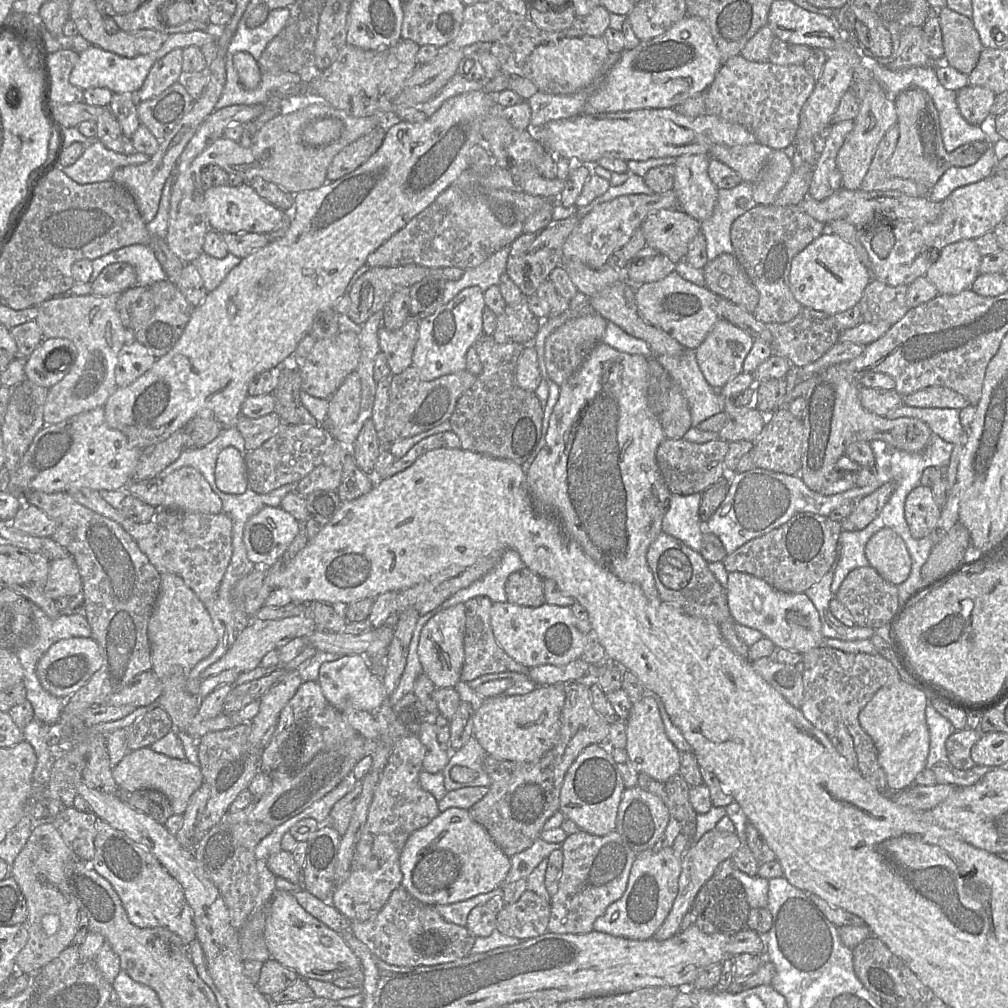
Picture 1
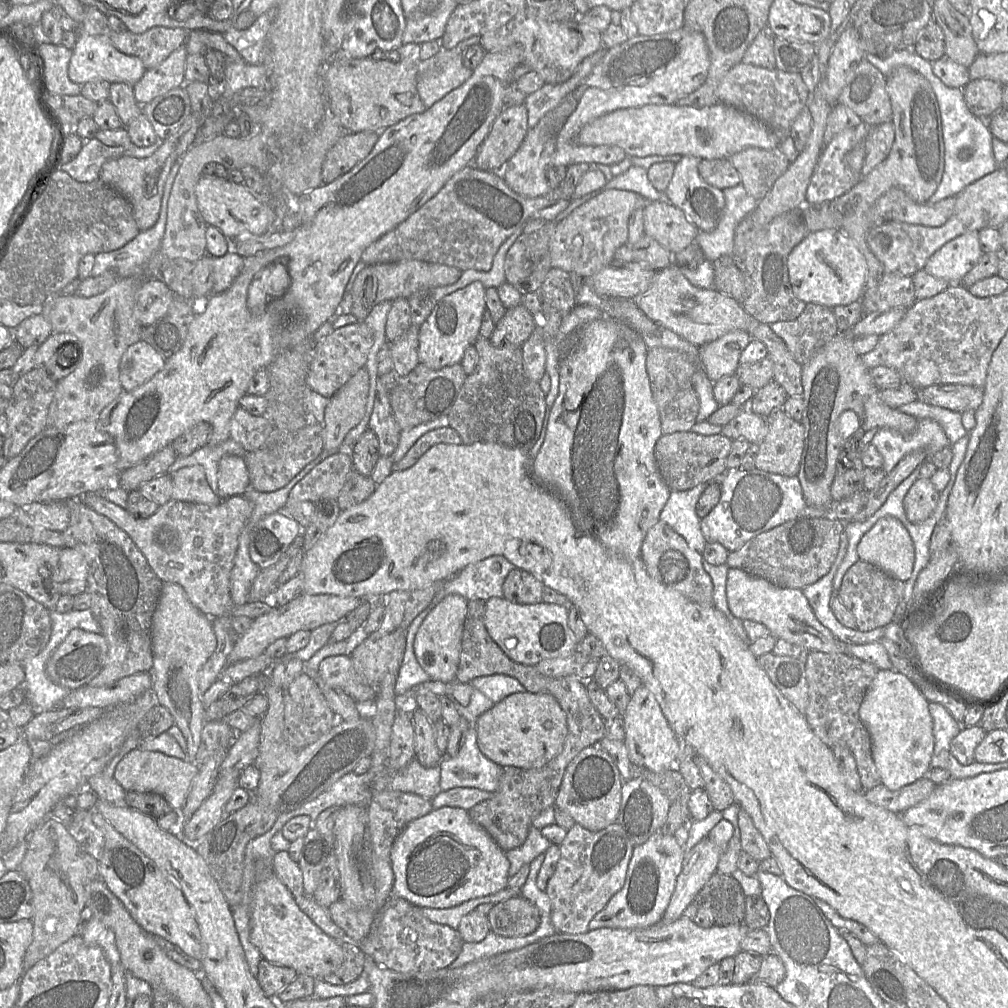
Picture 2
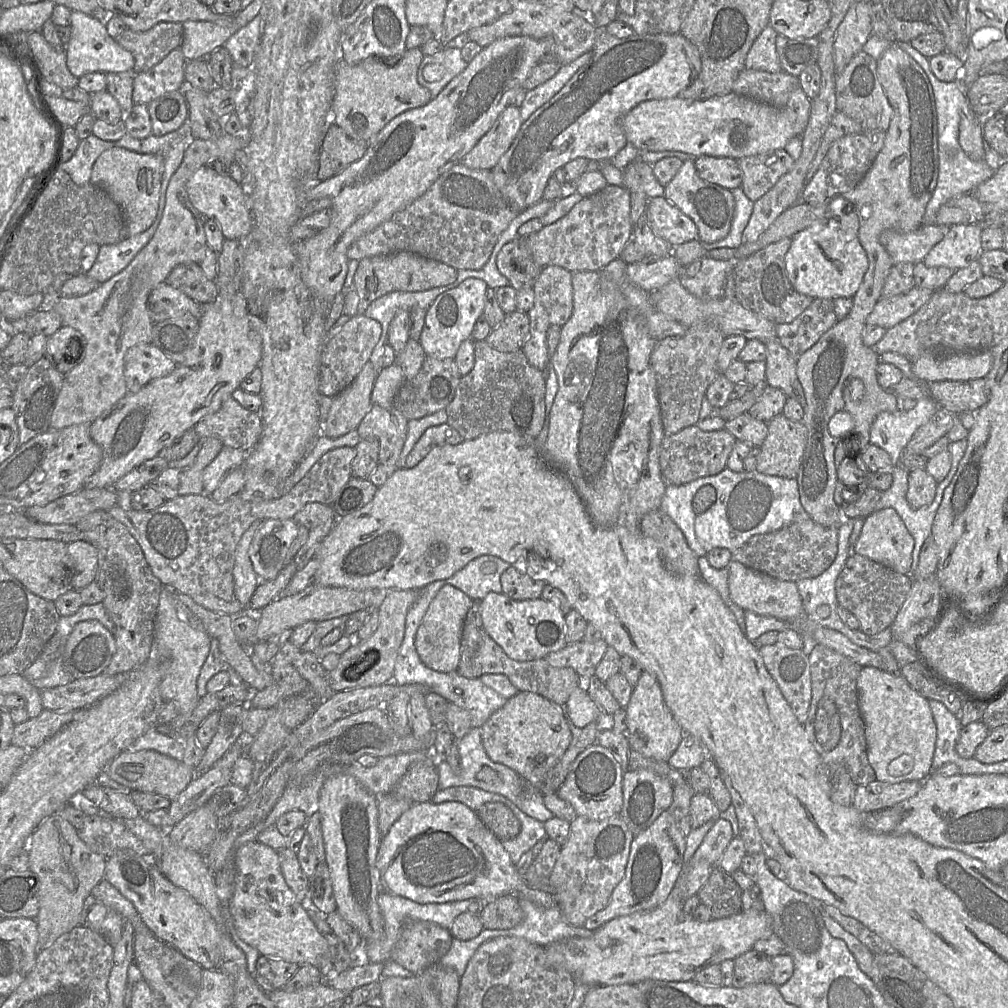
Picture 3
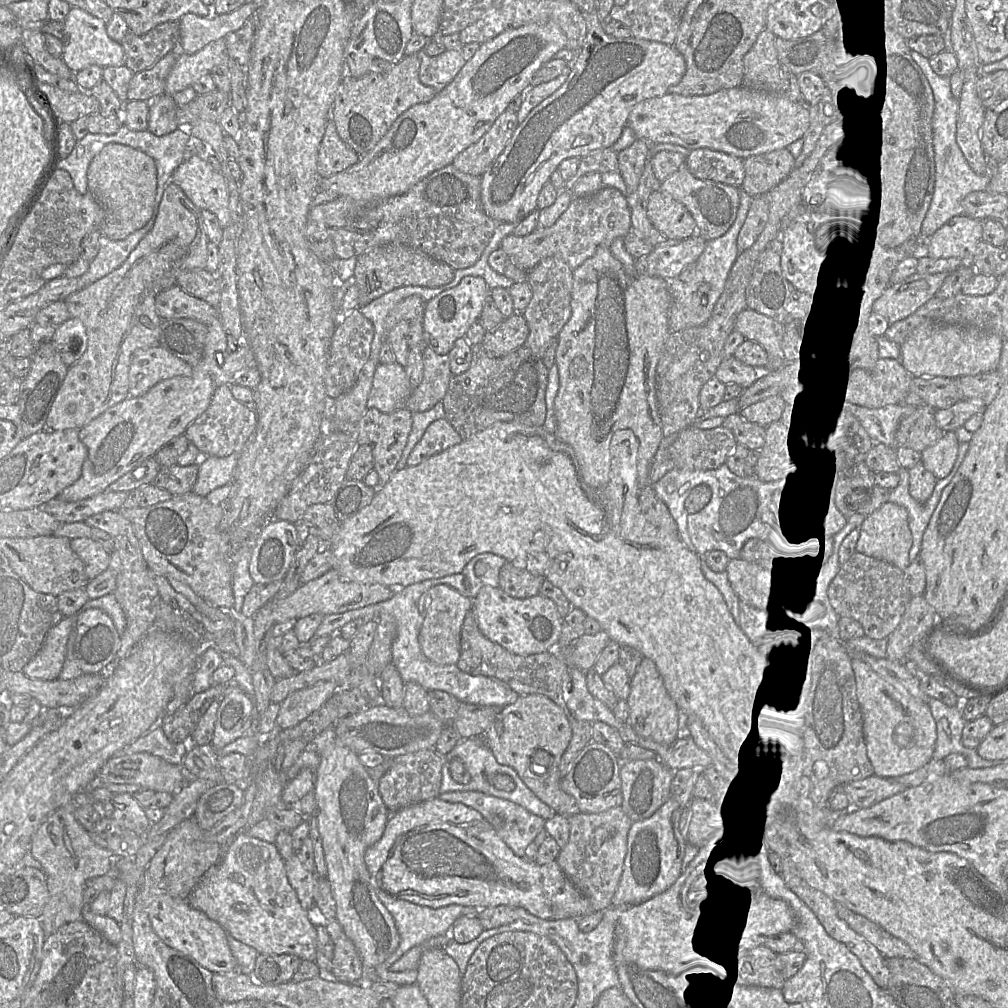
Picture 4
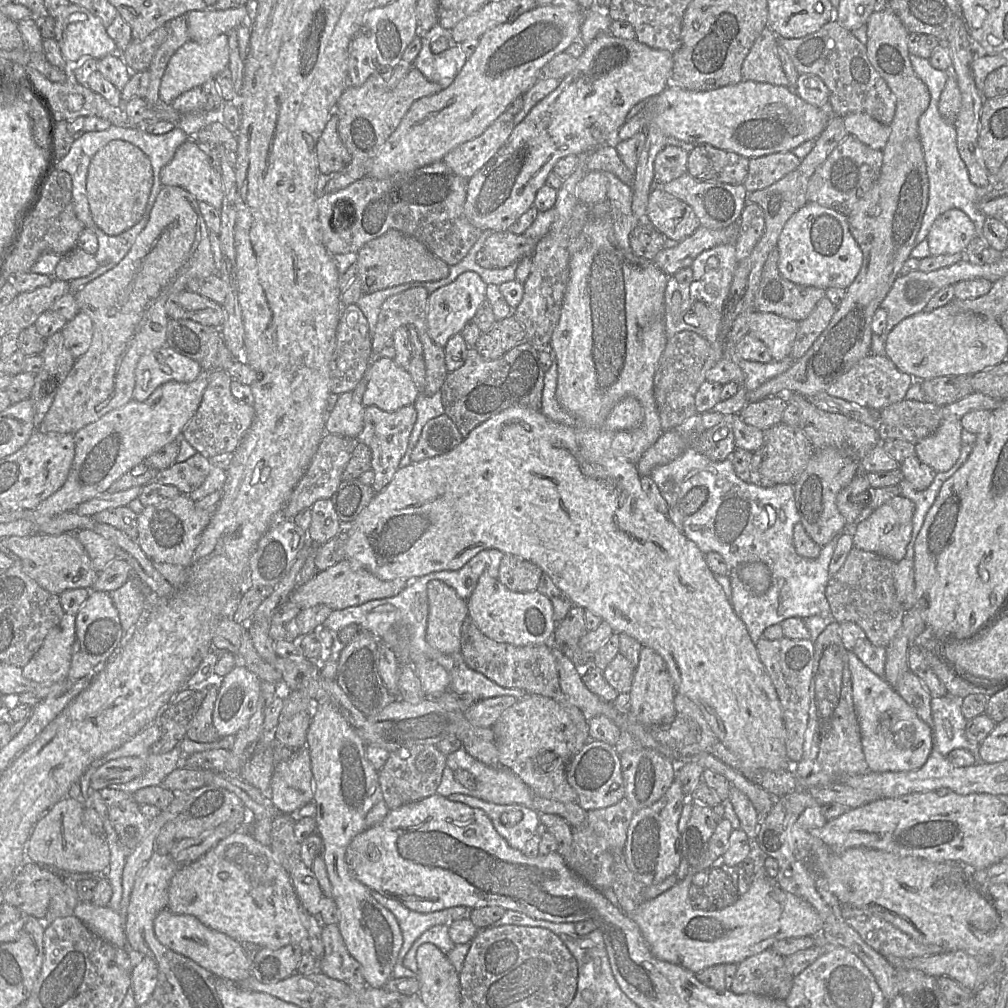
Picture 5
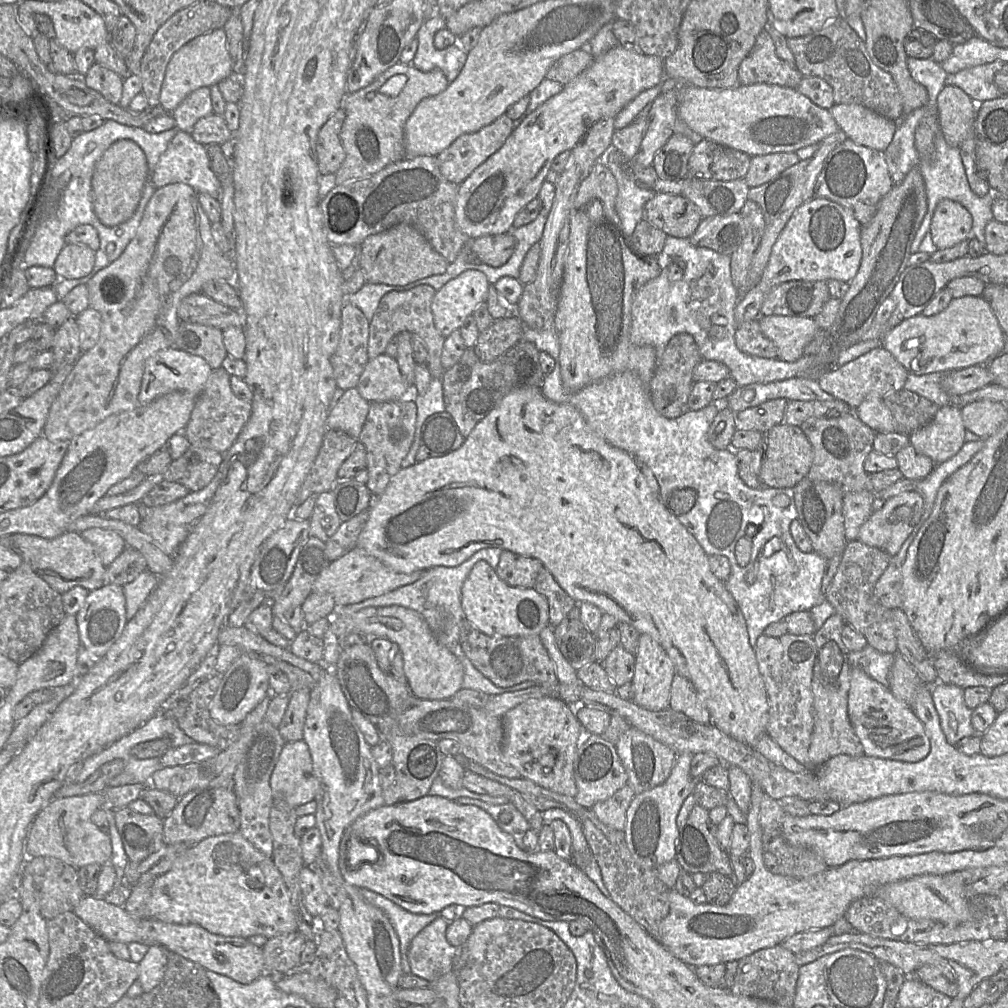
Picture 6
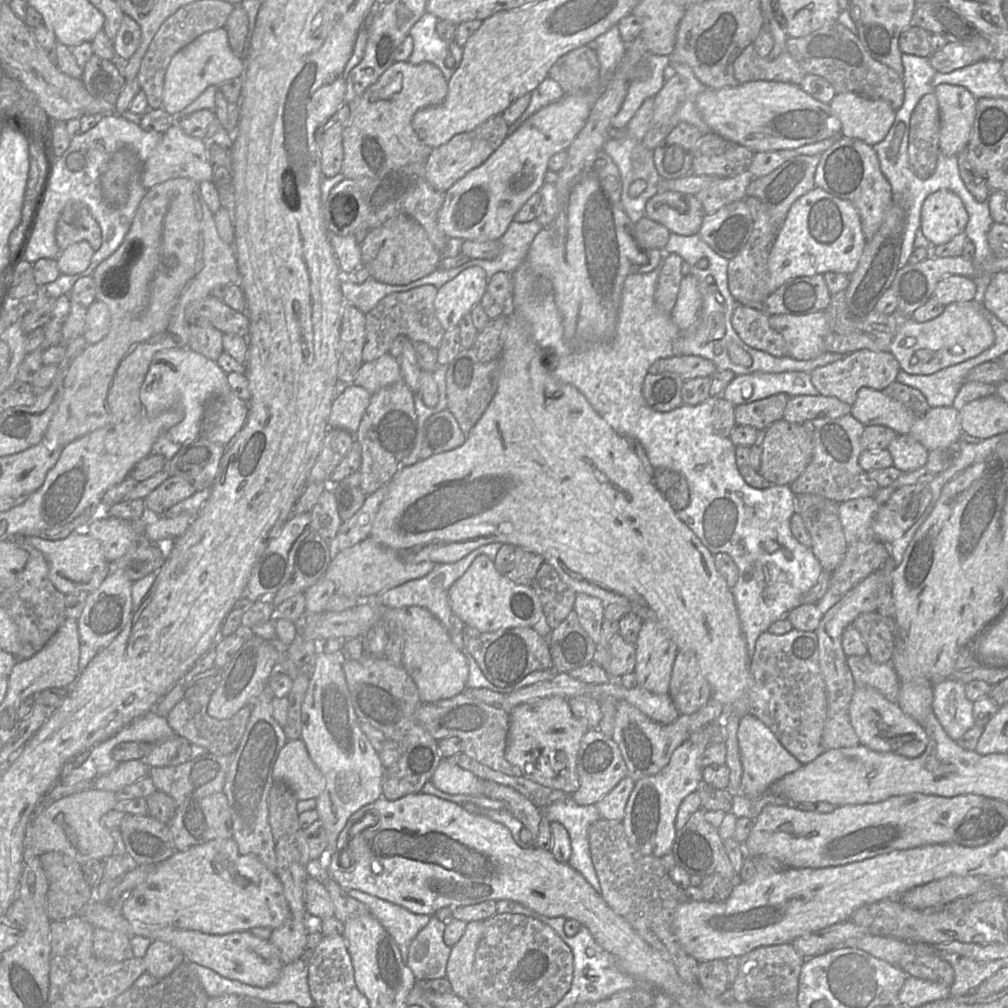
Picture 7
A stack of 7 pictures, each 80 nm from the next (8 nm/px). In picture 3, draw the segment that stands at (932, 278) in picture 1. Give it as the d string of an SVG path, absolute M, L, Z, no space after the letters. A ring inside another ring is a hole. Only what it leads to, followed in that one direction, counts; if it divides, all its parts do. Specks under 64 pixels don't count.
M955 224L949 227L944 238L937 243L926 255L923 262L928 267L945 266L953 270L967 267L978 260L983 251L981 244L981 232L983 228L979 224Z

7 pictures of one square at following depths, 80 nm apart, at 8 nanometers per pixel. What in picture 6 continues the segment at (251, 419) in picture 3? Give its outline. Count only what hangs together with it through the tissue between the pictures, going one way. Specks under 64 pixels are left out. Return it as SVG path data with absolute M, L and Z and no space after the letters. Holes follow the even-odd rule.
M222 368L212 370L202 392L196 398L190 420L183 431L191 445L226 453L251 416L252 402L238 398L230 386L230 375Z

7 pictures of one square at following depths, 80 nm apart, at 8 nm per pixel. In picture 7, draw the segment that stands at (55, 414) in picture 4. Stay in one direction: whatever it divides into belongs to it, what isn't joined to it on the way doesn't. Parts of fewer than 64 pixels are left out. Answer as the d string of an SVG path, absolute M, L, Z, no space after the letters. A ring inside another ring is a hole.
M174 178L149 188L137 207L129 231L122 243L108 258L95 268L92 274L96 289L96 300L104 302L109 308L111 315L110 328L102 340L94 344L88 344L82 353L72 362L64 379L64 393L61 402L49 422L42 441L49 444L49 446L66 446L70 442L108 424L127 422L143 415L143 406L139 398L140 388L154 354L160 350L188 348L190 325L185 320L187 306L195 300L209 296L216 286L238 283L239 277L234 245L228 244L220 238L215 225L214 214L209 210L201 195L199 183L189 178Z

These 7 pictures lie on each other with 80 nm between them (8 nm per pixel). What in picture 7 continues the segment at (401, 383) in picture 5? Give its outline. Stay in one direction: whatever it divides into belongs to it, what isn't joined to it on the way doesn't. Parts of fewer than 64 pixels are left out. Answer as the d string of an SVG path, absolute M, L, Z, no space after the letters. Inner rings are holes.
M387 353L372 362L364 362L353 384L365 388L373 395L402 379L399 360Z

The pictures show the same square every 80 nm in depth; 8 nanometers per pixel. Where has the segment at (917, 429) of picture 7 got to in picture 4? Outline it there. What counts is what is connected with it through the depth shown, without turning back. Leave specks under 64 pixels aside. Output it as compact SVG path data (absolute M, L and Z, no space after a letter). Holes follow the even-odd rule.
M947 431L934 445L921 452L921 463L937 479L946 477L957 458L959 441L955 431Z

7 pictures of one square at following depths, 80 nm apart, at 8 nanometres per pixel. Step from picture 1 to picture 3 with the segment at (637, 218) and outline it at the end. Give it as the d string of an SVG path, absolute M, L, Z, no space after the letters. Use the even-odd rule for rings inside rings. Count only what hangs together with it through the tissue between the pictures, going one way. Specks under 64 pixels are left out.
M607 185L599 192L584 197L562 218L536 233L520 238L526 241L526 249L533 261L541 268L551 265L563 267L573 272L600 271L620 257L624 246L632 239L633 224L630 220L630 193L625 187Z

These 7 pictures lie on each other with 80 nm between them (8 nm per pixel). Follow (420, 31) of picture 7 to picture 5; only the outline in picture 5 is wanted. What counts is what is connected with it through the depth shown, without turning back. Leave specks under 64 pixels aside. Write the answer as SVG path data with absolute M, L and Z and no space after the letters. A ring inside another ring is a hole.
M439 23L435 24L427 32L419 32L422 46L413 65L432 82L436 82L443 89L450 86L459 74L467 61L467 56L460 47L460 44L453 44L447 50L433 54L431 42L439 35L448 35L448 29L443 28Z

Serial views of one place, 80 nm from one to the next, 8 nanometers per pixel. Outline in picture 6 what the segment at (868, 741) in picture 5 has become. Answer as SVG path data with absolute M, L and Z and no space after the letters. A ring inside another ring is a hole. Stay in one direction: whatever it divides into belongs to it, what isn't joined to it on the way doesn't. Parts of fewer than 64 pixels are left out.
M851 667L851 686L848 693L848 716L858 737L864 755L902 762L919 762L930 751L930 741L922 722L916 717L910 706L898 700L889 687L886 687L867 675L861 668Z

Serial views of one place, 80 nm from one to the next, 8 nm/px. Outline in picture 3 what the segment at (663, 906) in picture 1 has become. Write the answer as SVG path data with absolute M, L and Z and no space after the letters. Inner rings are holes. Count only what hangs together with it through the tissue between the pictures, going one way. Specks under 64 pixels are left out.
M669 810L664 811L646 830L634 836L630 854L626 866L624 878L613 890L607 906L595 915L589 917L584 924L587 930L596 930L608 921L619 916L626 916L635 912L654 909L665 902L682 870L684 852L686 849L686 838L682 835L679 821L677 821Z

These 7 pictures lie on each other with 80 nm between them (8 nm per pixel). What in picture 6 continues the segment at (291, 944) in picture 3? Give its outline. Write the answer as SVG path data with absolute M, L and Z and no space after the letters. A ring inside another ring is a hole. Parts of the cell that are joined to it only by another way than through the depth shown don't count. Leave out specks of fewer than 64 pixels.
M239 831L208 837L191 846L184 854L175 860L171 869L154 879L151 899L149 902L149 918L174 924L197 924L209 932L223 936L238 936L249 938L252 935L263 935L267 939L298 931L298 924L291 906L291 894L283 880L273 858L256 849Z

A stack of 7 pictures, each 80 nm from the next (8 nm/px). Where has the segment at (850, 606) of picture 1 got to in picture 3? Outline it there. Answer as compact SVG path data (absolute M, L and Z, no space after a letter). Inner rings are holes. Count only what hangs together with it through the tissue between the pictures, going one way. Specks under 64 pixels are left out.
M857 553L851 554L836 579L838 605L850 611L859 621L860 630L875 635L893 624L913 583L909 575L875 562Z

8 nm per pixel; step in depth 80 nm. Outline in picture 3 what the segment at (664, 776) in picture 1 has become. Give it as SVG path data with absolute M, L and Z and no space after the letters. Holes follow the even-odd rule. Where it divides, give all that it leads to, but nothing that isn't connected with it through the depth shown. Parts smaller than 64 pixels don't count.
M642 671L633 687L629 703L625 707L627 739L630 749L645 757L667 762L682 741L682 728L667 708L661 687L653 674Z

